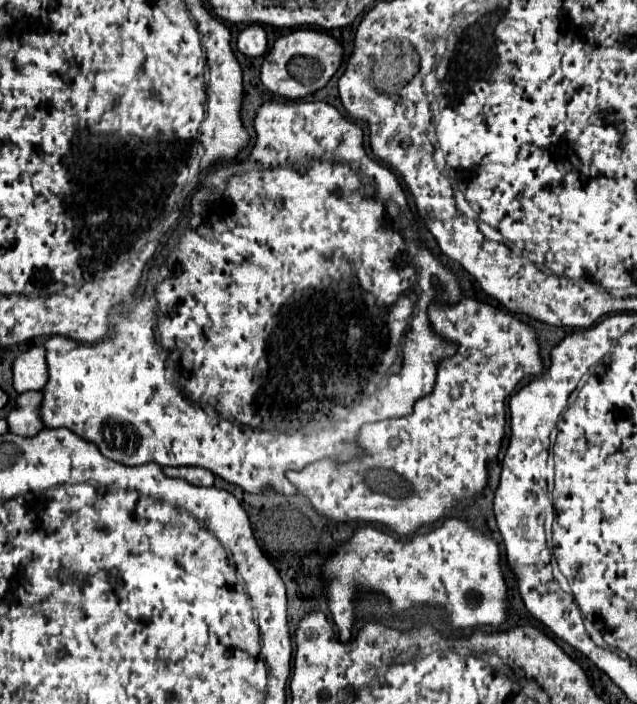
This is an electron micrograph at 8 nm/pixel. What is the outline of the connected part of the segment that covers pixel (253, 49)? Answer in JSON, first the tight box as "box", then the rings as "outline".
{"box":[237,25,267,57],"outline":[[[247,25],[237,39],[237,49],[247,57],[259,57],[267,51],[267,35],[261,25]]]}

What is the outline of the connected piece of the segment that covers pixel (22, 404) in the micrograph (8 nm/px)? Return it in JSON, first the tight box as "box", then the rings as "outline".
{"box":[7,391,43,437],"outline":[[[39,391],[21,393],[17,397],[17,405],[7,415],[9,433],[23,435],[23,437],[37,435],[43,429],[43,423],[39,417],[39,407],[41,407],[41,393]]]}

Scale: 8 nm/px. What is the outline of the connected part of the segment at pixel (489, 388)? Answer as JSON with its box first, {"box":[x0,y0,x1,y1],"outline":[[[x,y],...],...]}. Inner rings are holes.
{"box":[287,299,543,535],"outline":[[[463,299],[457,305],[433,303],[429,307],[429,319],[435,333],[459,345],[453,357],[439,363],[433,393],[419,399],[407,417],[365,425],[357,443],[365,449],[367,457],[347,461],[341,467],[331,459],[321,459],[303,471],[287,473],[287,479],[297,485],[317,513],[339,523],[383,523],[399,535],[409,535],[423,523],[433,523],[449,515],[453,507],[461,509],[461,505],[471,503],[487,485],[487,467],[497,457],[505,435],[505,401],[523,377],[535,377],[543,369],[537,335],[511,313],[475,299]]]}

